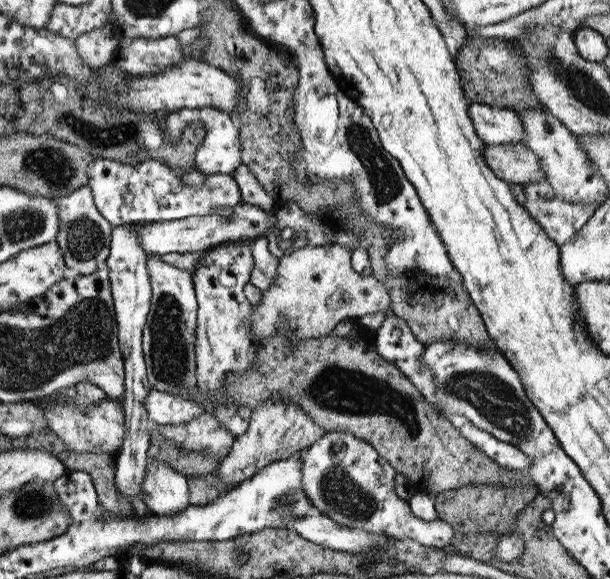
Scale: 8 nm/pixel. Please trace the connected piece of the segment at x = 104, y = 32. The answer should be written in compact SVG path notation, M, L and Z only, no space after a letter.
M110 22L75 39L83 64L94 69L112 61L113 52L119 43L119 34Z

